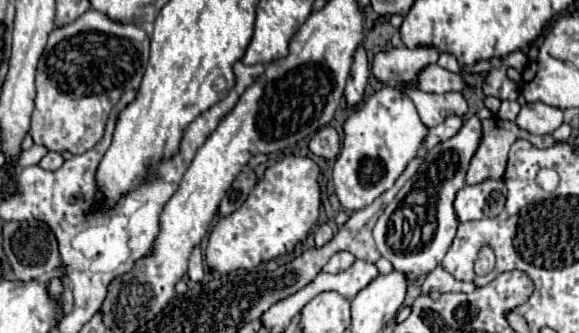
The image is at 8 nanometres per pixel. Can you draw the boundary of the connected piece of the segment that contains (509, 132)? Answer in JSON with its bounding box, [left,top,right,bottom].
[467,116,555,184]

